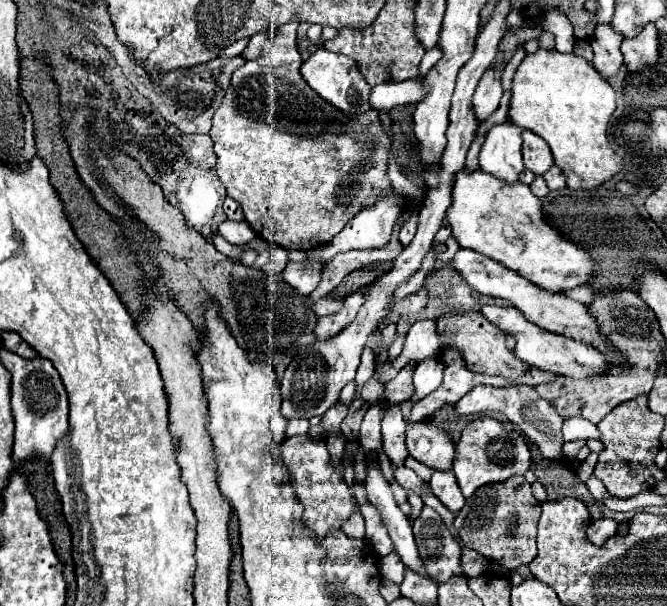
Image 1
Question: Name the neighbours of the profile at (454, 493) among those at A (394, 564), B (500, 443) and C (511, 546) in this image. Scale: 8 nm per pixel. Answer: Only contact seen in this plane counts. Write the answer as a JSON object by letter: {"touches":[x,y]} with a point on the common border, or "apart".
{"A":"apart","B":{"touches":[457,483]},"C":{"touches":[461,507]}}

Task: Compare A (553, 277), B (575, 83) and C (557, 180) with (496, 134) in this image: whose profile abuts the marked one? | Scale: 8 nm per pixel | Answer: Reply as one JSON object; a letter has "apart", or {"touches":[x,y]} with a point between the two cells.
{"A":{"touches":[497,176]},"B":{"touches":[515,124]},"C":"apart"}

